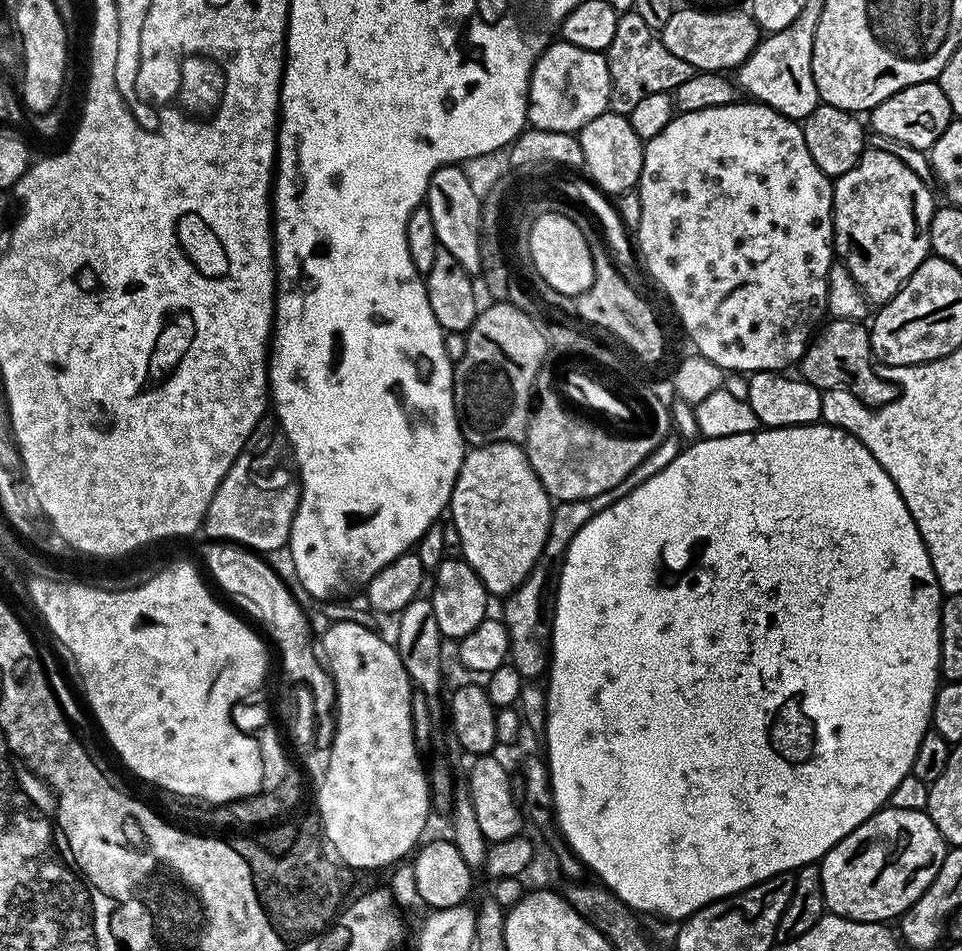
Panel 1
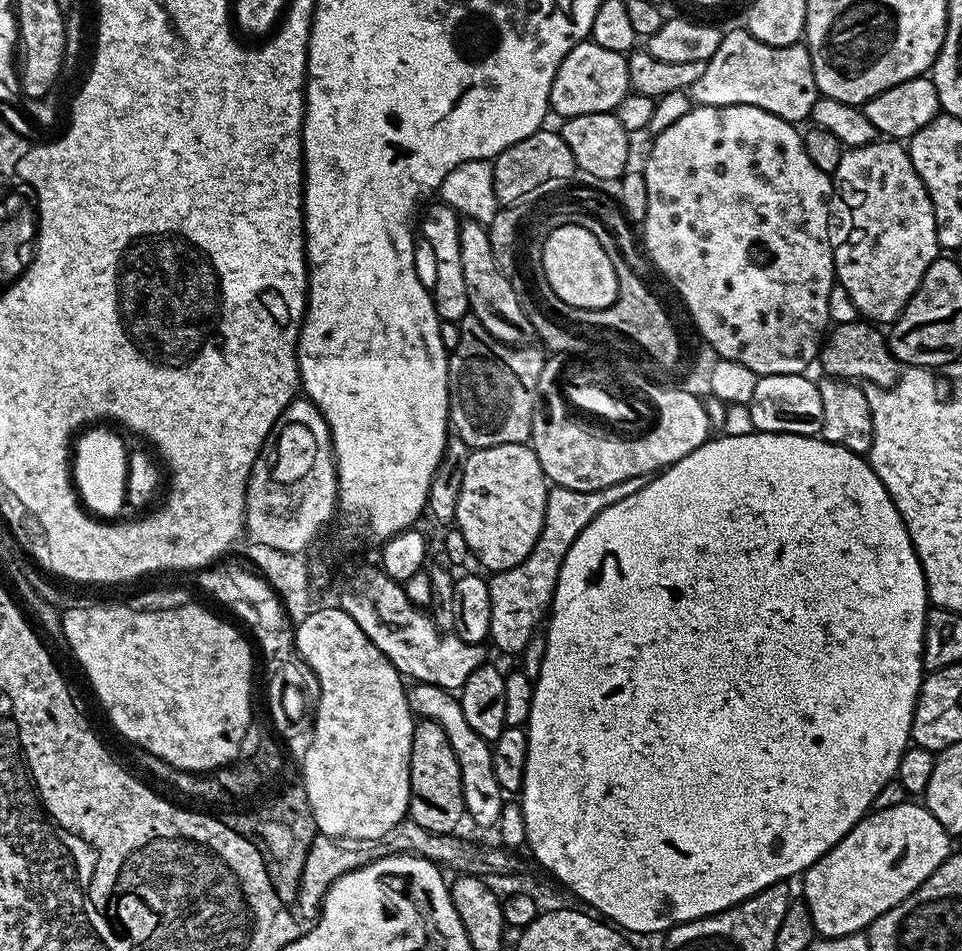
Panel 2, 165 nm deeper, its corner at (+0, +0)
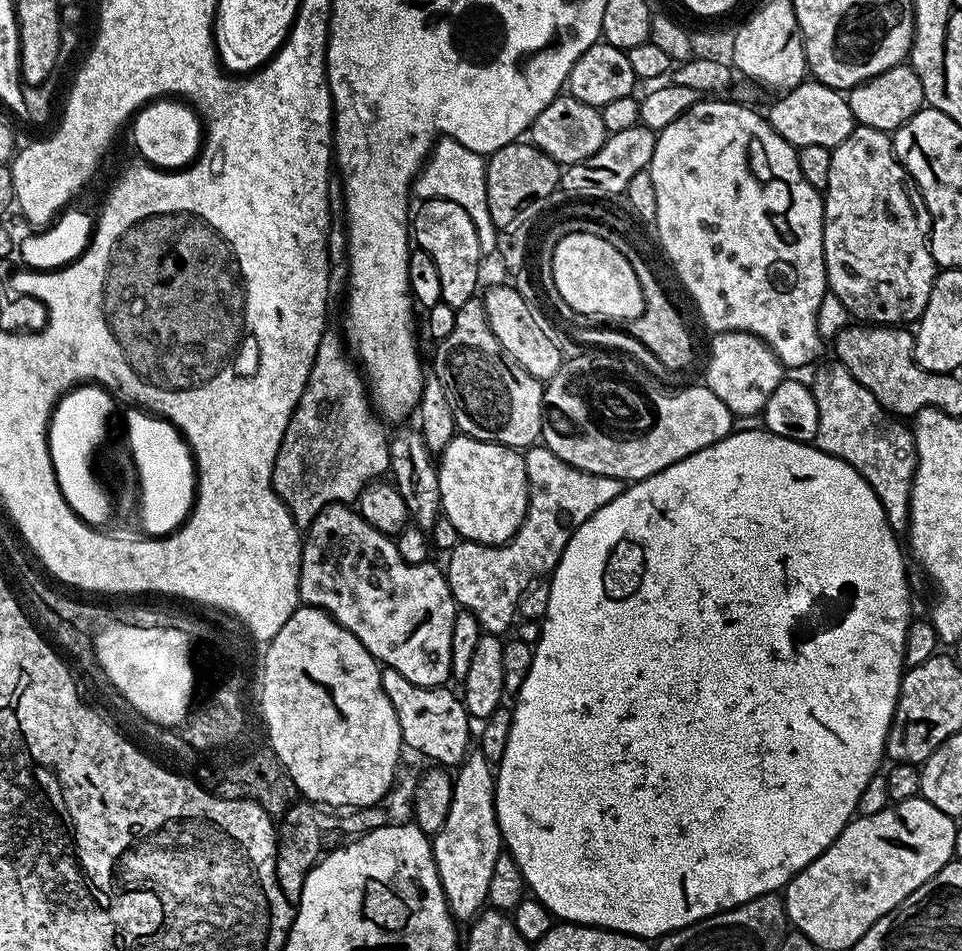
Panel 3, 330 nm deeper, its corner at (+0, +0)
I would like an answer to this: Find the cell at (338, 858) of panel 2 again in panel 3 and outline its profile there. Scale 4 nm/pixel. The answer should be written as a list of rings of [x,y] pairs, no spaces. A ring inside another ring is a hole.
[[[296,802],[283,813],[278,824],[278,839],[276,842],[276,881],[282,894],[293,906],[300,903],[304,879],[308,872],[316,865],[322,855],[320,839],[332,836],[335,832],[345,832],[348,838],[357,834],[372,831],[373,828],[389,823],[390,816],[383,812],[383,807],[371,808],[342,808],[333,810],[323,804],[311,802]]]

